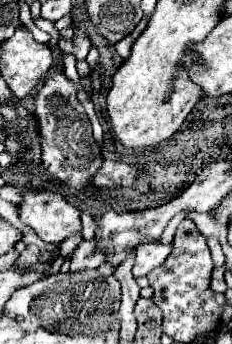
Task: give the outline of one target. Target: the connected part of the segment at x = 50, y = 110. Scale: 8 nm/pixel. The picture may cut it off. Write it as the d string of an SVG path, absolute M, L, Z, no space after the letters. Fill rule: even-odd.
M53 69L47 81L41 85L35 97L35 117L41 129L43 147L43 169L49 171L57 181L71 189L91 187L93 175L103 165L103 155L93 139L89 117L77 99L75 85L65 77L63 71Z

